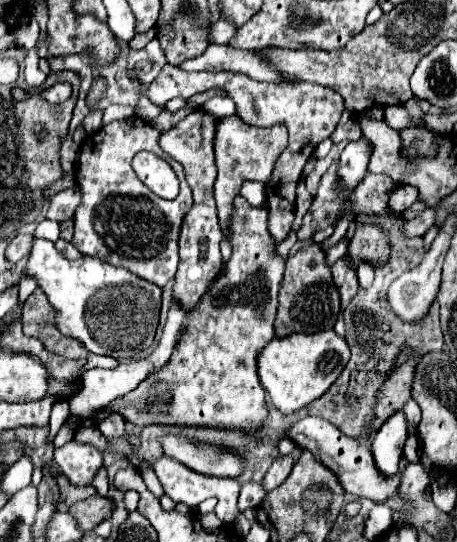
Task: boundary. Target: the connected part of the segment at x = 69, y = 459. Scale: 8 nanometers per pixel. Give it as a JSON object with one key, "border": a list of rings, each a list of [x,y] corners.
{"border":[[[70,440],[54,452],[54,462],[70,484],[86,486],[92,482],[98,468],[102,468],[102,452],[92,444]]]}

